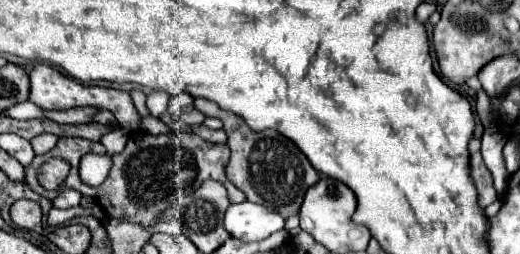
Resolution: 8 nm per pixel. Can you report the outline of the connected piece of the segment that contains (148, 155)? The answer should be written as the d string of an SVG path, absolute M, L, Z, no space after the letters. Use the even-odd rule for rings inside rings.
M135 133L135 135L131 135L125 149L111 157L111 161L113 161L111 171L109 171L105 183L101 183L99 187L89 187L79 177L79 161L89 151L103 155L105 147L101 143L91 143L91 141L85 141L85 139L67 139L67 137L59 139L57 145L49 153L37 155L33 159L33 163L25 167L27 185L35 193L39 193L47 199L53 199L57 195L57 191L47 191L39 185L37 169L43 163L47 163L51 157L61 157L71 165L71 171L69 171L67 179L61 185L63 189L73 187L79 193L97 199L97 203L103 207L107 217L127 219L127 221L139 223L143 227L153 225L157 215L163 209L169 209L179 197L183 197L187 193L193 193L205 179L215 179L215 181L223 183L229 191L229 201L231 203L241 203L245 199L245 195L235 185L231 185L231 181L225 177L225 165L227 165L227 159L229 159L227 145L215 145L215 143L203 141L195 133L163 133L163 135Z

